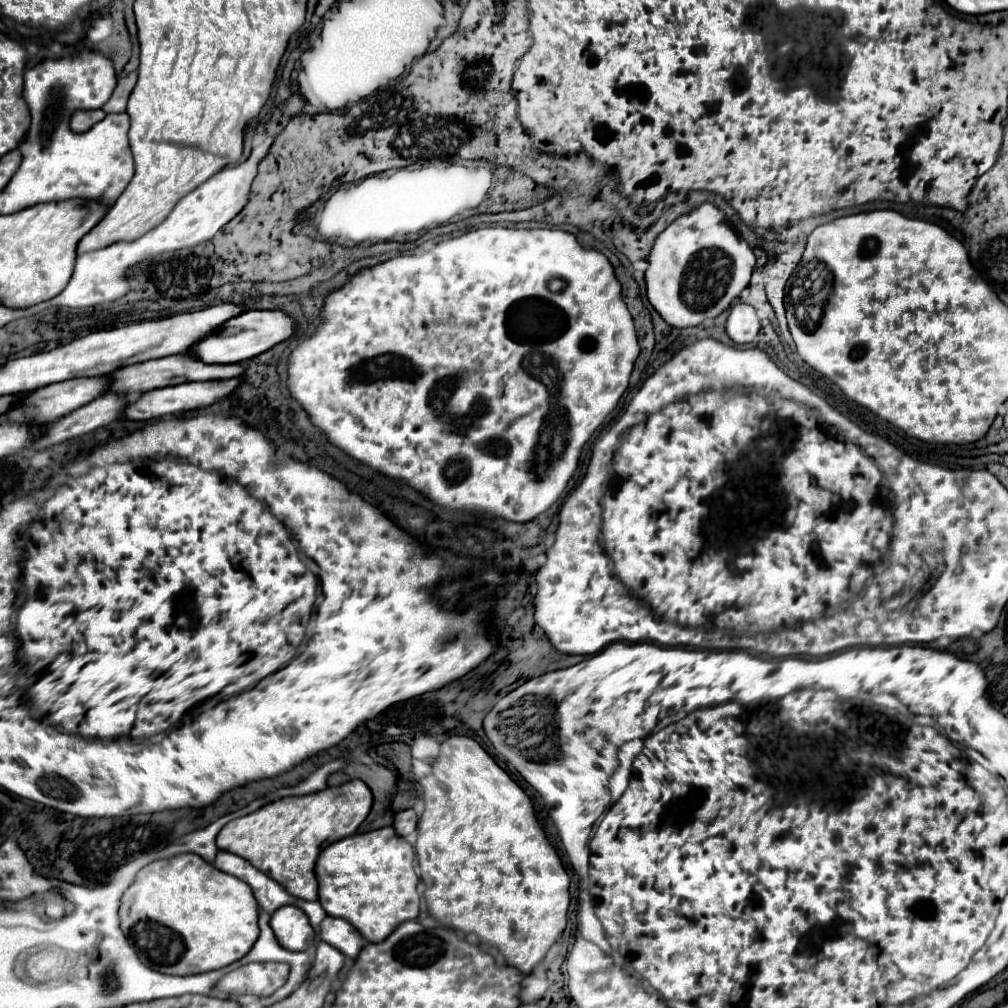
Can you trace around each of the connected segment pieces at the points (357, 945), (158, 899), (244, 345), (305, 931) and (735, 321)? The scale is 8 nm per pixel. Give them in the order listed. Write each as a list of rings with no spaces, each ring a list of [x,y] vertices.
[[[326,917],[322,921],[320,939],[330,943],[350,959],[356,959],[362,947],[366,945],[366,939],[346,919],[336,919],[336,917]]]
[[[194,853],[146,865],[122,895],[120,927],[140,961],[166,975],[194,975],[240,961],[256,943],[258,903],[242,883]]]
[[[246,311],[228,323],[224,323],[214,335],[202,339],[202,343],[196,343],[192,351],[204,361],[204,363],[240,363],[254,355],[260,355],[274,345],[290,339],[296,331],[296,321],[286,311]]]
[[[294,905],[280,907],[272,915],[270,925],[278,943],[290,951],[306,951],[310,943],[316,941],[316,933],[310,927],[306,913]]]
[[[736,303],[730,309],[730,315],[728,315],[728,321],[726,321],[724,327],[726,327],[728,337],[734,343],[744,345],[744,343],[754,341],[754,337],[758,335],[758,331],[760,331],[760,319],[758,319],[754,307],[744,305],[744,303]]]

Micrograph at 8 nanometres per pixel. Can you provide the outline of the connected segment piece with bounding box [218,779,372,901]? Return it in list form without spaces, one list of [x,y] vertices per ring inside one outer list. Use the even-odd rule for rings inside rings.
[[[360,779],[348,781],[340,787],[326,787],[318,793],[310,793],[310,795],[302,795],[302,797],[284,797],[284,799],[272,801],[272,803],[260,807],[258,811],[254,811],[246,817],[234,819],[228,825],[224,825],[222,831],[218,833],[218,849],[230,851],[230,853],[250,861],[256,869],[260,869],[262,873],[266,873],[268,877],[278,881],[296,899],[316,901],[318,899],[318,881],[316,881],[316,873],[314,873],[314,863],[318,859],[322,843],[326,847],[334,841],[340,841],[342,837],[354,835],[356,829],[360,827],[360,823],[368,817],[370,807],[372,807],[372,793],[366,787],[366,783],[362,783]]]

